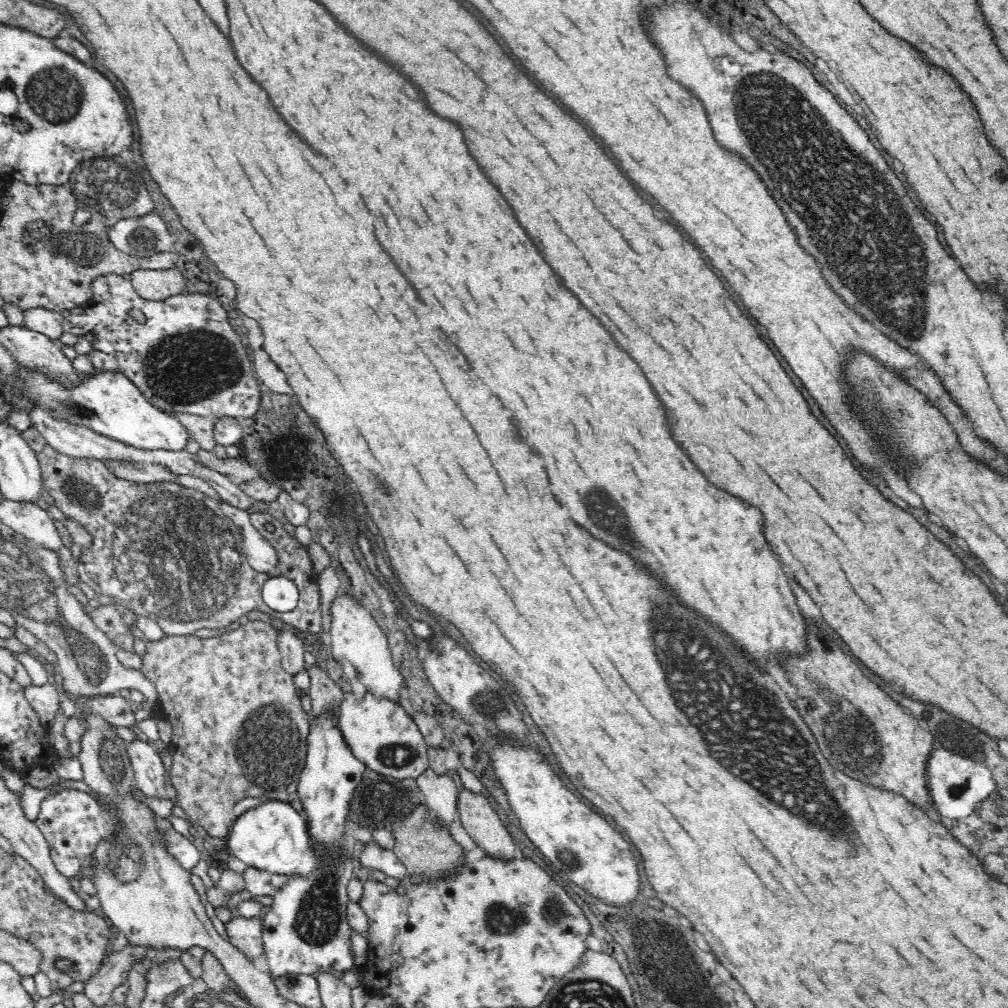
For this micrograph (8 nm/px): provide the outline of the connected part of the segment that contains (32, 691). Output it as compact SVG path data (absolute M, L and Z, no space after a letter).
M49 683L42 686L30 685L25 688L24 696L32 709L38 713L40 721L50 729L59 713L60 702L63 699L56 691L56 687Z

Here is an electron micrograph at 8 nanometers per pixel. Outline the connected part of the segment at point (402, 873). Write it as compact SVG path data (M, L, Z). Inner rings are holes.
M374 841L366 843L360 854L362 866L374 870L381 870L386 876L398 878L401 882L408 877L408 869L404 863L394 855L393 850L380 848Z

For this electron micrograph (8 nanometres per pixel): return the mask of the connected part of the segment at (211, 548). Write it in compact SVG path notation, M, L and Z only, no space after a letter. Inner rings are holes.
M30 426L26 433L27 436L24 436L23 434L23 438L25 438L28 445L30 445L30 448L35 452L35 455L39 460L39 465L41 466L43 488L48 491L48 494L50 494L52 498L54 498L55 505L65 514L66 517L73 518L75 522L85 526L87 528L87 532L93 536L92 546L84 547L81 550L82 554L80 556L80 560L78 559L77 571L80 580L88 584L94 592L117 599L120 603L123 603L133 609L135 613L145 612L148 618L155 619L158 625L162 628L162 631L164 631L167 635L194 635L195 631L202 628L217 628L224 631L224 626L228 627L230 622L235 622L238 618L245 616L248 612L252 612L252 610L260 610L260 612L266 612L266 614L269 614L268 616L270 617L280 618L280 620L283 620L286 624L290 624L302 632L311 632L319 637L326 638L327 635L323 630L321 594L319 593L319 586L317 584L317 574L314 572L314 567L312 567L312 561L308 555L308 549L304 545L301 545L299 541L294 539L294 537L291 537L284 530L283 523L280 520L277 520L276 517L270 515L269 513L260 512L259 510L249 514L252 525L266 537L266 540L274 546L276 552L278 553L278 564L276 564L270 572L256 572L248 564L244 554L241 553L238 544L239 532L237 527L234 525L234 522L230 520L230 518L226 517L226 515L222 513L222 511L218 508L217 500L213 499L210 495L205 495L200 491L195 491L194 489L190 489L188 487L182 487L178 482L138 484L129 480L122 480L121 478L114 476L114 473L106 466L104 460L97 461L96 459L79 459L59 453L46 442L45 438L33 426ZM267 523L274 525L273 532L266 530L265 524ZM273 576L284 576L284 578L288 578L288 580L293 580L297 585L299 600L297 606L292 611L276 612L273 609L270 609L270 607L262 601L262 585L267 579L272 578Z

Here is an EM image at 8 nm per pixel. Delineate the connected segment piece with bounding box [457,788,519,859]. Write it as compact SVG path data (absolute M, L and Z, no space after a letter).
M460 790L457 810L463 827L486 856L513 859L519 855L506 827L482 793Z

